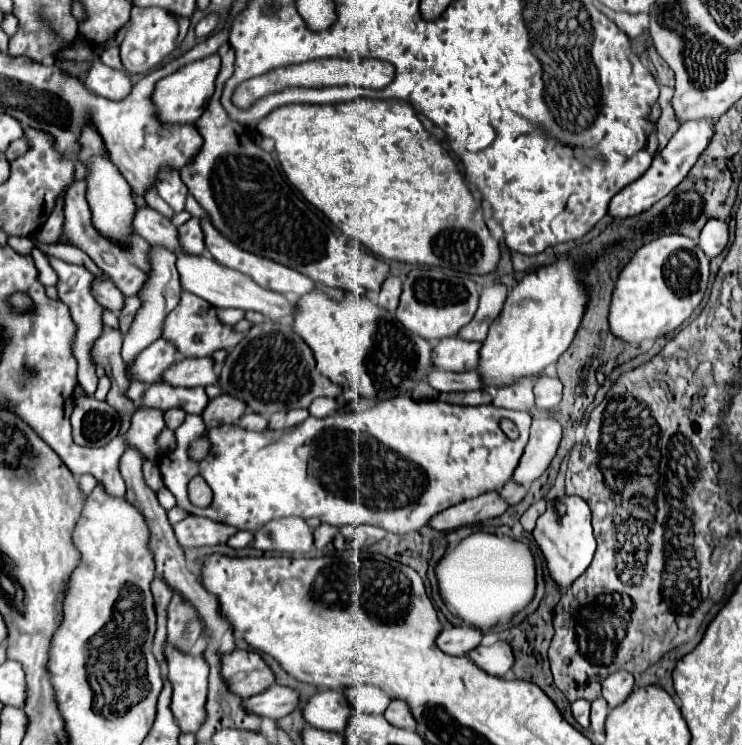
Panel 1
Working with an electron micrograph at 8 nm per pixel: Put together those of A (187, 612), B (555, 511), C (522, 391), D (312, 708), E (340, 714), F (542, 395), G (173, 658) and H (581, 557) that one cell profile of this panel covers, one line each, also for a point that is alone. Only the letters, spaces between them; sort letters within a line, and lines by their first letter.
A
B H
C
D E
F
G

